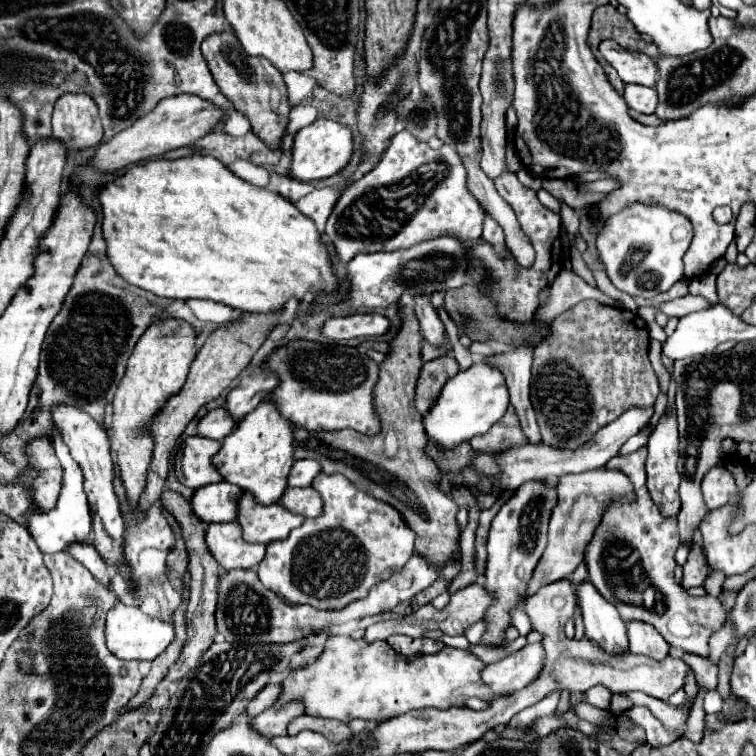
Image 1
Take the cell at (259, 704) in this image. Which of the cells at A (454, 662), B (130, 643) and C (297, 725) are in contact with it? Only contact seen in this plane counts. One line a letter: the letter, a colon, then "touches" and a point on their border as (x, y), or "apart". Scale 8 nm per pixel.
A: touches (277, 695)
B: apart
C: apart

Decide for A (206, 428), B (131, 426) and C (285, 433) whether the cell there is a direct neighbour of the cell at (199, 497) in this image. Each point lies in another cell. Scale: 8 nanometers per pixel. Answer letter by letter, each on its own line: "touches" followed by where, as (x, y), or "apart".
A: apart
B: apart
C: touches (233, 484)

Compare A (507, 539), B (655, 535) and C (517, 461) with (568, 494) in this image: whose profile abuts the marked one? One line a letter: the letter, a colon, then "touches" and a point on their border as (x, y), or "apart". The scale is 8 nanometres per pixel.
A: touches (547, 538)
B: touches (609, 503)
C: touches (578, 472)

